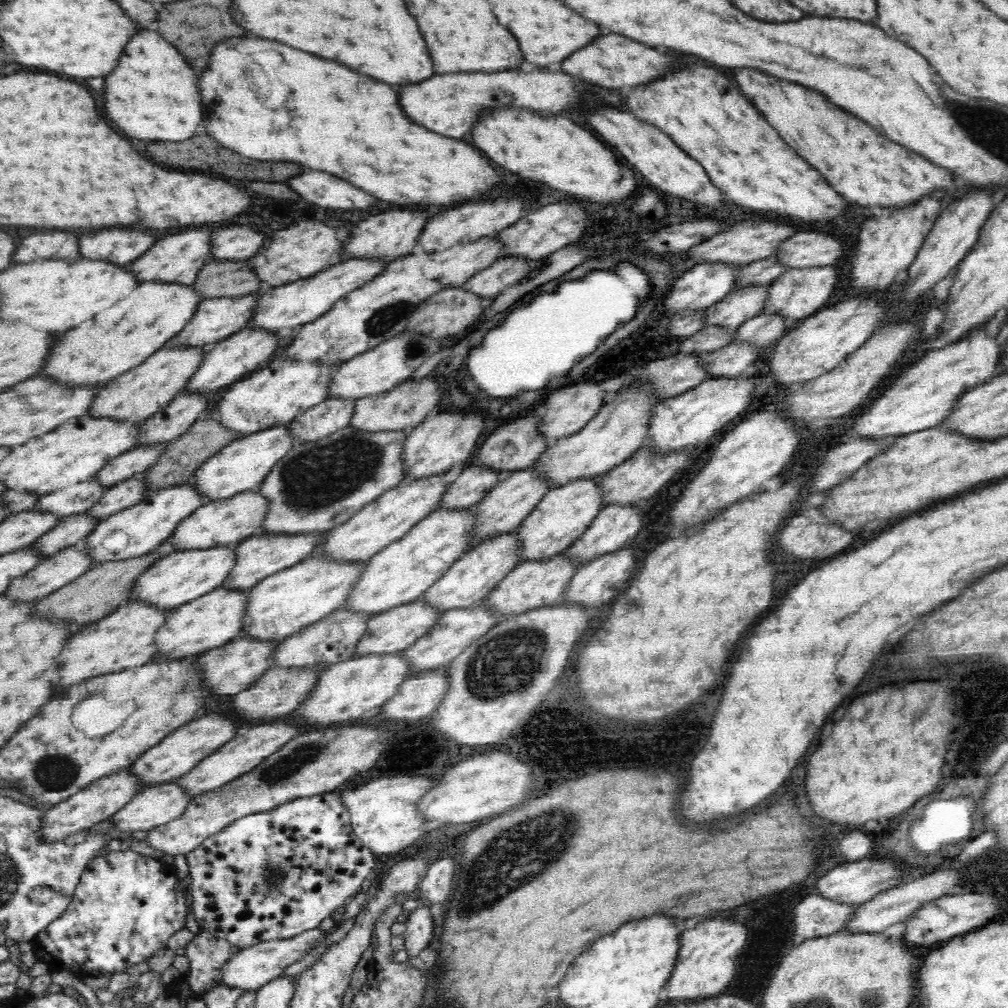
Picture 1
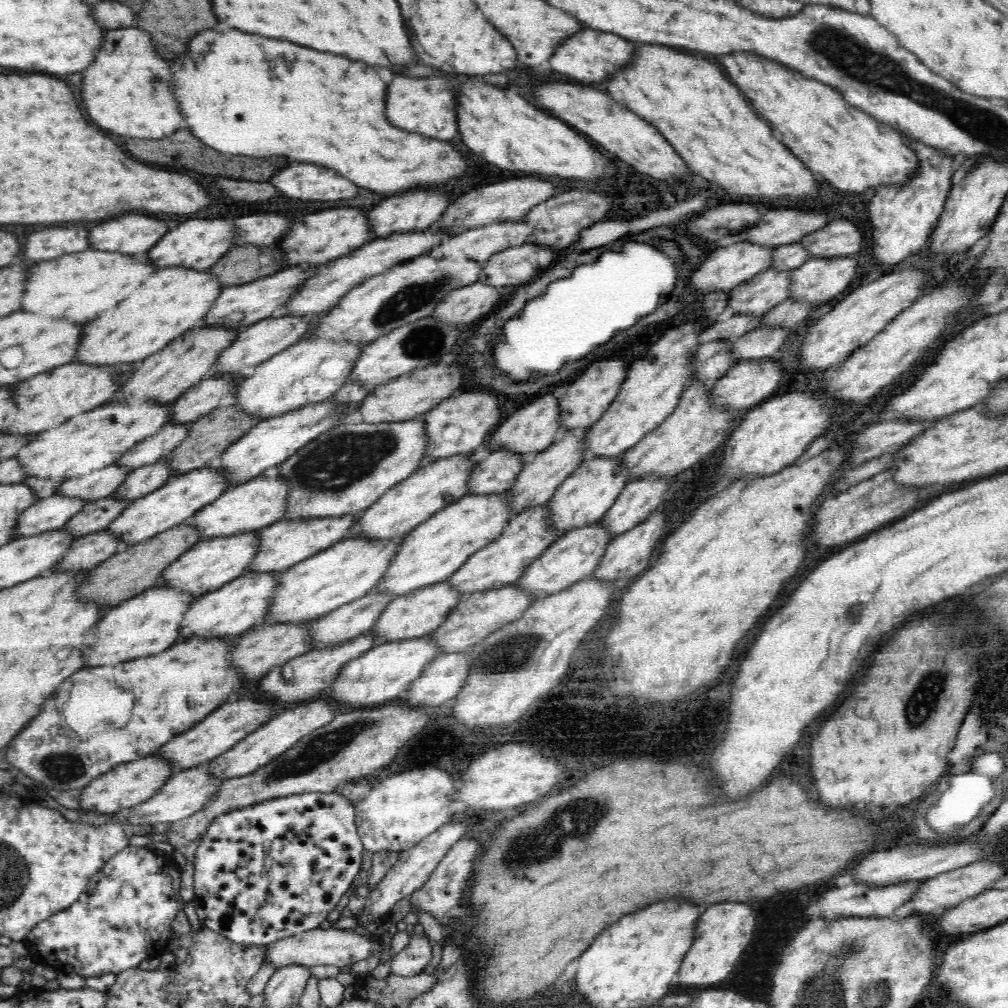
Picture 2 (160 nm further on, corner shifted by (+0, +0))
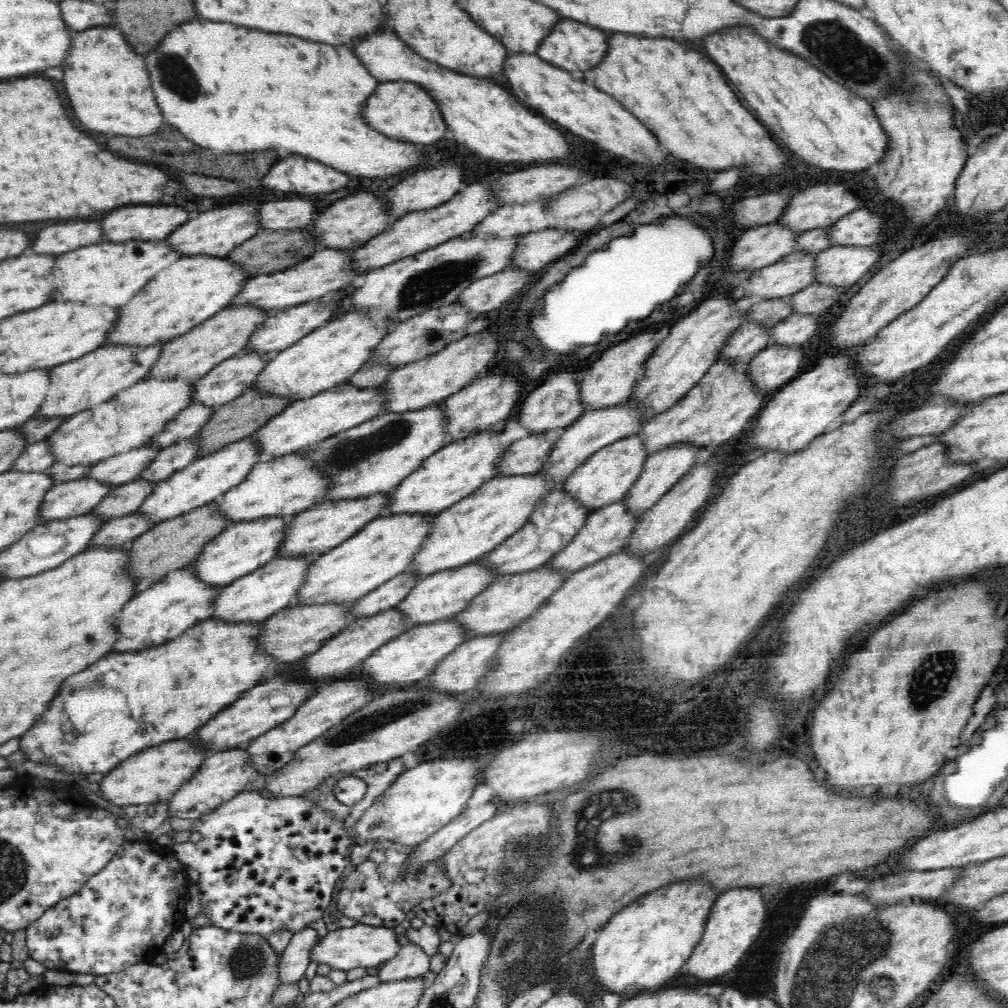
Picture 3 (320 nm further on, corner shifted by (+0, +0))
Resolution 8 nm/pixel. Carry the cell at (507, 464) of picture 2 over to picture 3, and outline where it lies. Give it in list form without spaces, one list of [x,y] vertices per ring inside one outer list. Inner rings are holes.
[[[528,436],[506,447],[494,462],[494,477],[534,475],[546,462],[553,444],[544,436]]]

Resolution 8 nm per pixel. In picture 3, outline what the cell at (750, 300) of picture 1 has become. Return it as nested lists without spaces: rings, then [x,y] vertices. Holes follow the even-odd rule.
[[[794,251],[764,270],[750,272],[740,296],[763,301],[787,300],[812,284],[814,258],[814,255]]]

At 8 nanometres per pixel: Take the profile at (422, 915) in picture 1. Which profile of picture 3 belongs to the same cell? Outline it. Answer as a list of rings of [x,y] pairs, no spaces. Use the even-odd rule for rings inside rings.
[[[402,942],[396,956],[380,966],[379,977],[384,982],[423,977],[429,971],[430,958],[421,946]]]

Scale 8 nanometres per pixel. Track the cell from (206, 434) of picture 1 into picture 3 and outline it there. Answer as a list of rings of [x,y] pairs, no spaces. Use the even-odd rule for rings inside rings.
[[[248,389],[238,398],[212,410],[210,418],[206,420],[206,425],[202,426],[202,429],[196,434],[194,439],[196,450],[194,450],[194,456],[190,458],[188,465],[209,454],[218,452],[221,448],[231,445],[233,442],[238,442],[246,437],[253,436],[254,432],[260,428],[260,426],[266,424],[266,420],[270,420],[272,416],[284,410],[289,403],[290,402],[286,402],[282,399],[276,399],[276,397],[258,395],[254,389]]]

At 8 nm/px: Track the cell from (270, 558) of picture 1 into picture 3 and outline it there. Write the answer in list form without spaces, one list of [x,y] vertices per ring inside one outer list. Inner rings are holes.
[[[378,495],[367,499],[342,501],[339,503],[314,503],[286,522],[282,530],[282,540],[278,542],[276,555],[282,558],[316,559],[326,551],[342,544],[347,538],[362,530],[366,523],[381,516],[380,508],[386,504],[388,495]]]

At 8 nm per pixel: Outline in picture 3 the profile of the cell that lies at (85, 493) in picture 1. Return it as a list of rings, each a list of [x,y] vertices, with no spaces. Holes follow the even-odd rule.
[[[142,445],[127,453],[102,461],[90,468],[81,478],[92,479],[108,488],[129,483],[148,466],[156,453],[156,449]]]

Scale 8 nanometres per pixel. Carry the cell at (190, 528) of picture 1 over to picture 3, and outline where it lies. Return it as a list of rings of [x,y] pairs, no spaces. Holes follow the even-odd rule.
[[[289,454],[272,460],[259,460],[245,476],[244,482],[233,486],[215,502],[216,511],[220,513],[222,520],[226,521],[226,524],[235,525],[257,521],[262,517],[292,517],[309,509],[316,502],[316,498],[324,494],[324,481],[316,469],[312,469],[304,459],[296,455],[298,454]]]

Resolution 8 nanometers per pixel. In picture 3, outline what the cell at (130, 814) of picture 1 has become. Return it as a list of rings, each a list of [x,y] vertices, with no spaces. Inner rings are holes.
[[[244,746],[206,755],[190,779],[187,779],[186,783],[182,783],[182,786],[178,786],[178,790],[174,790],[164,800],[168,816],[170,818],[184,818],[184,820],[202,818],[205,814],[210,814],[210,811],[216,810],[222,803],[234,798],[236,792],[242,790],[242,786],[246,786],[246,782],[250,782],[250,779],[254,779],[257,774],[244,761],[244,758],[246,758]]]

